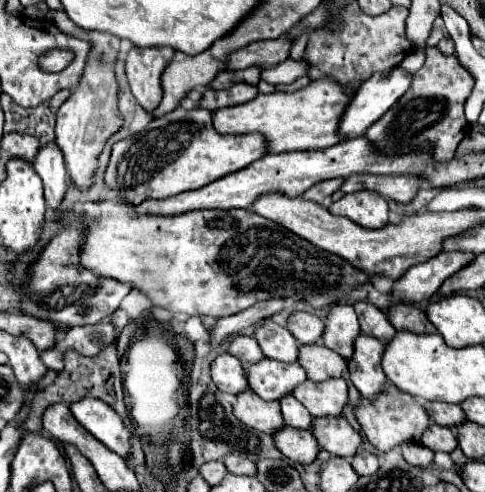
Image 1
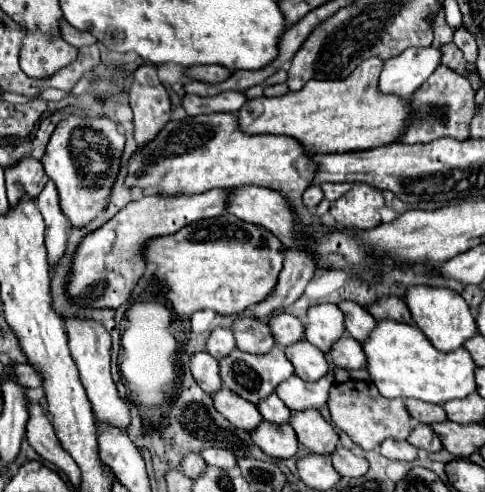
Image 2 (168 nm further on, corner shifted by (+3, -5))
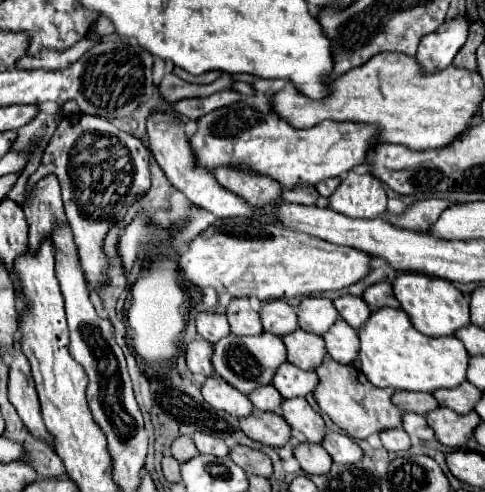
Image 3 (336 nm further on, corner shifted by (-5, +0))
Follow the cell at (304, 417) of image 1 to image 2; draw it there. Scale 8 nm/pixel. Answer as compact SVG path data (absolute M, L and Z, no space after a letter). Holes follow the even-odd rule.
M270 395L268 399L262 399L258 403L258 411L262 413L262 417L270 423L276 423L276 425L282 425L282 423L290 423L290 417L292 417L292 411L284 405L282 399L278 399L278 395Z

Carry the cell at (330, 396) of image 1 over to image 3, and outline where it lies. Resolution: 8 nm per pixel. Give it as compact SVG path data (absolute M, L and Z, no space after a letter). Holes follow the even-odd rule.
M284 362L276 370L272 386L282 394L282 398L306 396L316 388L316 374L312 370L300 370L290 362Z

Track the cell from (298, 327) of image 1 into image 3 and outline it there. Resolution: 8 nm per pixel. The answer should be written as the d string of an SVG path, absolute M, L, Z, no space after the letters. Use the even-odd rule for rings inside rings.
M284 300L264 302L264 306L260 308L260 320L262 320L264 332L278 334L278 336L284 336L298 328L296 310Z

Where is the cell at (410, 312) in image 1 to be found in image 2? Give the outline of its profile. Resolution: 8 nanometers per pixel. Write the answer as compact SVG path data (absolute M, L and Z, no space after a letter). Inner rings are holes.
M382 297L380 301L372 303L372 305L368 307L368 311L372 313L372 317L374 317L376 321L394 319L394 321L398 321L398 323L408 323L408 325L414 323L408 305L406 305L402 299L398 299L398 297Z

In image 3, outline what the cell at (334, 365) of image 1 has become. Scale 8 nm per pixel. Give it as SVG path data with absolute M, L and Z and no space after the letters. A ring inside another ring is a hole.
M296 328L290 334L282 336L286 350L288 350L288 362L302 370L312 370L318 366L318 362L324 358L324 340L322 336L304 332L302 328Z

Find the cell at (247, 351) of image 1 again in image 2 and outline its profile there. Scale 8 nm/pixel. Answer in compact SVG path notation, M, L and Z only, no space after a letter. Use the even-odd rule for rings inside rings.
M214 329L212 335L208 337L208 343L206 343L206 351L216 357L218 361L224 359L226 355L230 355L232 351L236 349L236 339L232 335L230 329Z

